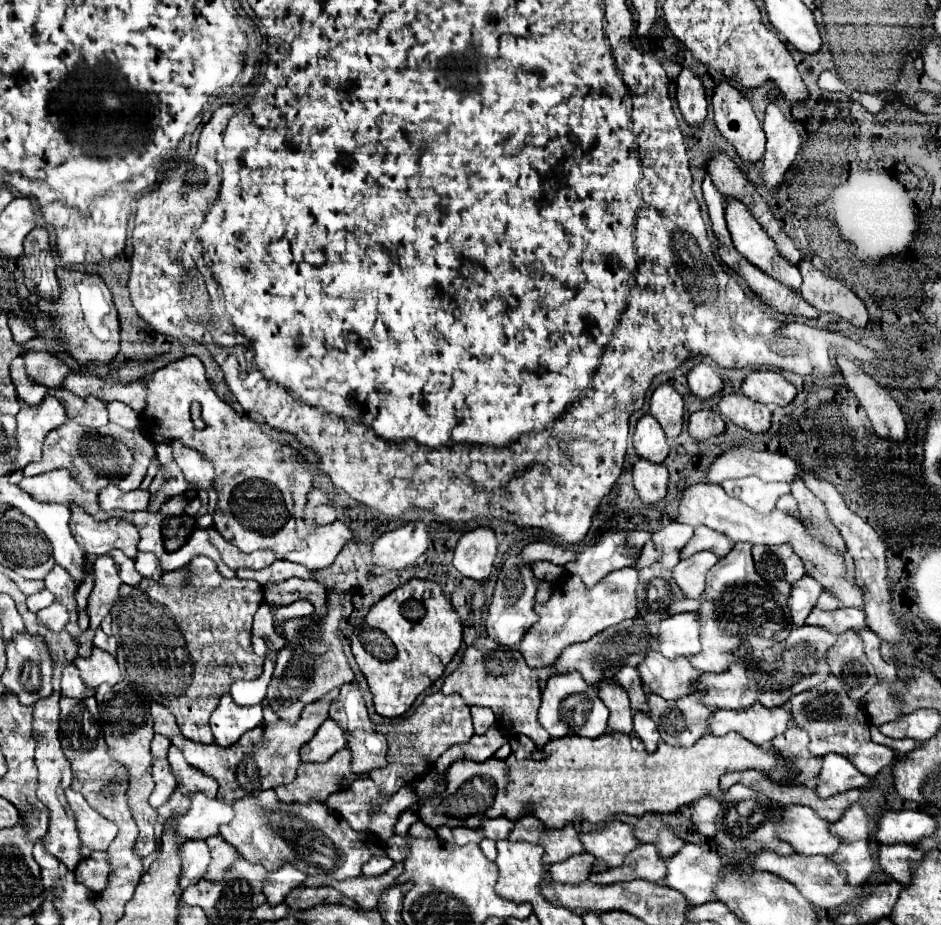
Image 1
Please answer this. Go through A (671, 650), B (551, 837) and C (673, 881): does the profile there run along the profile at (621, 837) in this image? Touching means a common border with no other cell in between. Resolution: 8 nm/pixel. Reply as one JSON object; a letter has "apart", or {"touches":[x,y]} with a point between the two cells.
{"A":"apart","B":{"touches":[581,840]},"C":"apart"}

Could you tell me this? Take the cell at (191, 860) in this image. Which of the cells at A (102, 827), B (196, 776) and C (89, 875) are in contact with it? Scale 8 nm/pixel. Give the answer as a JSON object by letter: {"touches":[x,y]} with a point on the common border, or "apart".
{"A":"apart","B":"apart","C":"apart"}

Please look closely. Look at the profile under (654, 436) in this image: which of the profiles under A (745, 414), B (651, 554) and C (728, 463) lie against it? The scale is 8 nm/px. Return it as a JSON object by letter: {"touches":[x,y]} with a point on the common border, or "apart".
{"A":"apart","B":"apart","C":"apart"}

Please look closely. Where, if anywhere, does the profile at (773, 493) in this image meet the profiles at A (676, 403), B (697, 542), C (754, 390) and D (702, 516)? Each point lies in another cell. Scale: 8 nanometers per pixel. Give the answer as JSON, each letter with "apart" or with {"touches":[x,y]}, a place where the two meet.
{"A":"apart","B":"apart","C":"apart","D":{"touches":[745,503]}}

